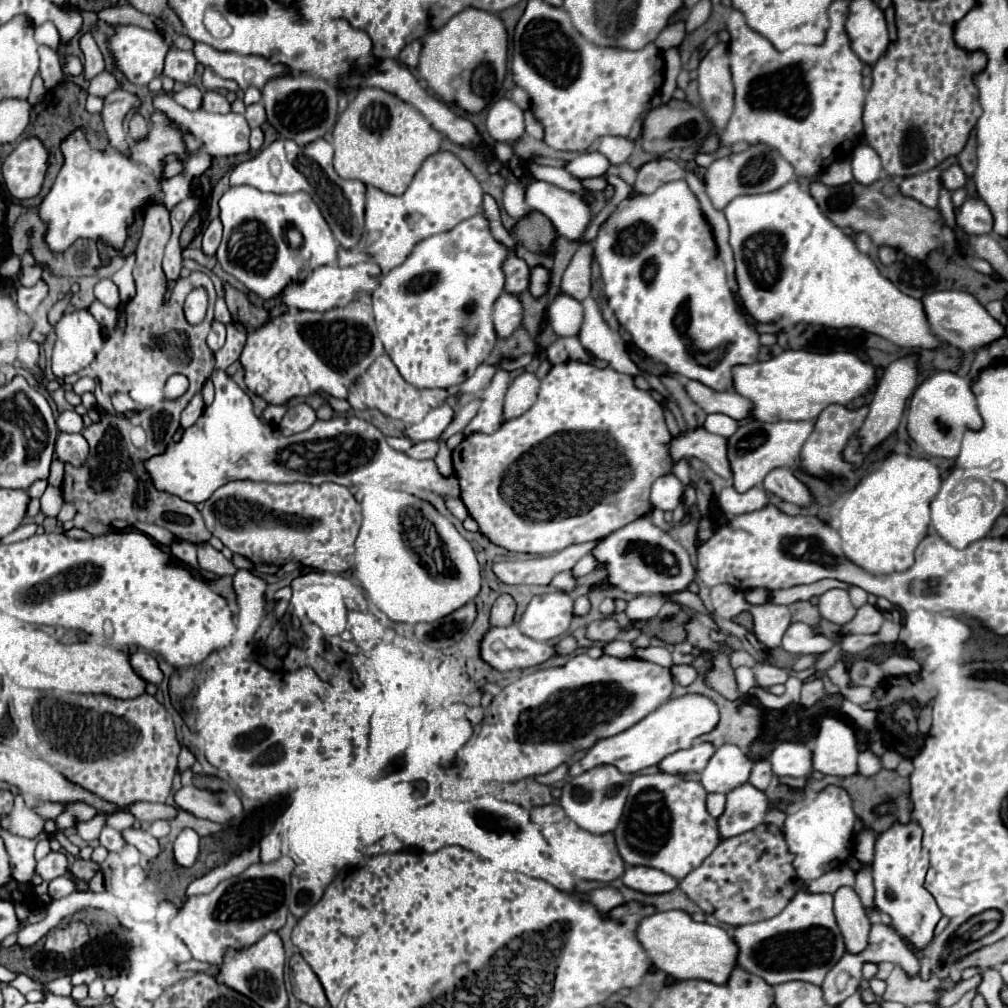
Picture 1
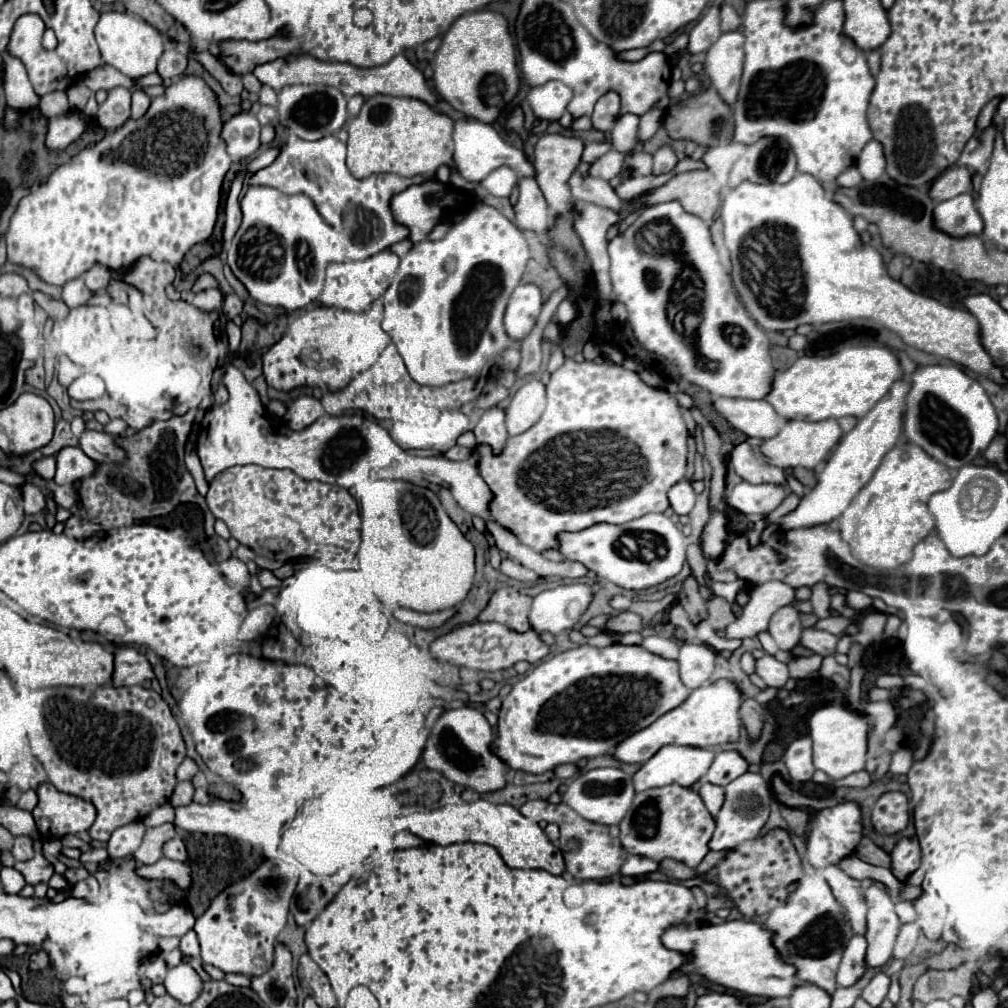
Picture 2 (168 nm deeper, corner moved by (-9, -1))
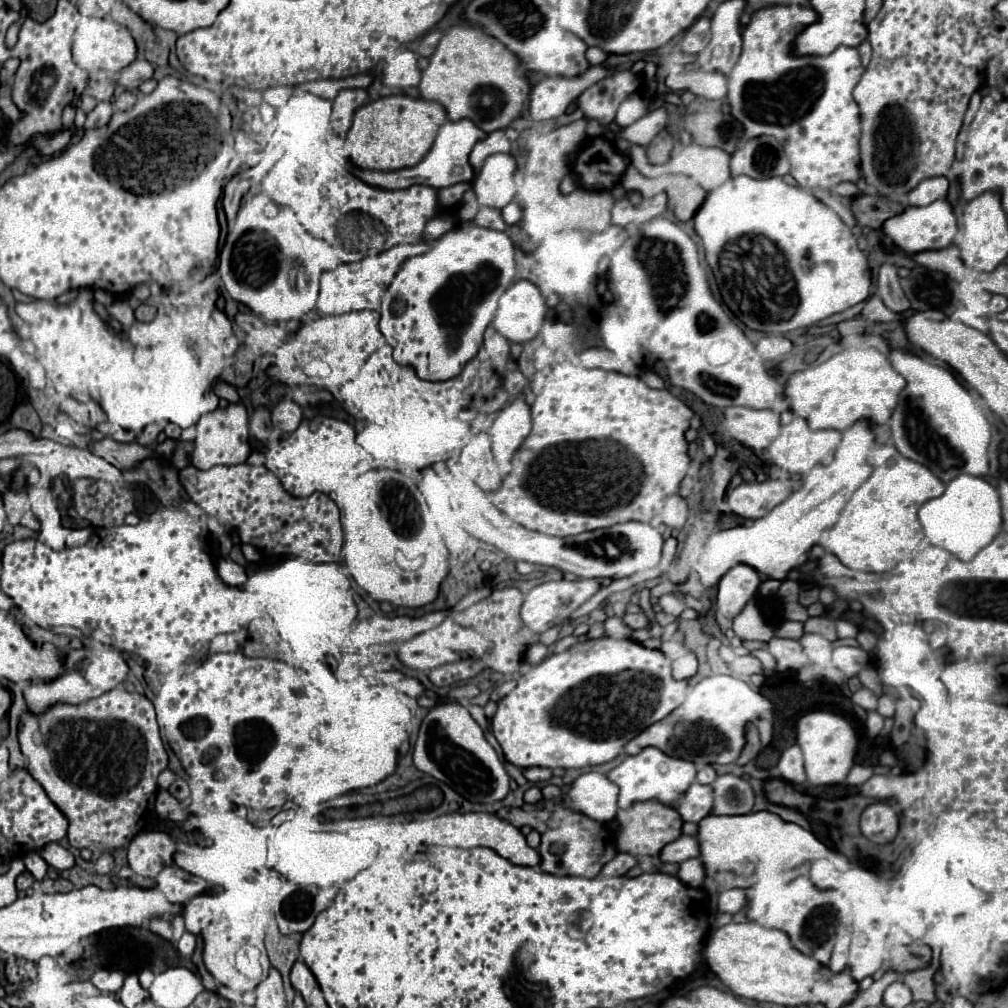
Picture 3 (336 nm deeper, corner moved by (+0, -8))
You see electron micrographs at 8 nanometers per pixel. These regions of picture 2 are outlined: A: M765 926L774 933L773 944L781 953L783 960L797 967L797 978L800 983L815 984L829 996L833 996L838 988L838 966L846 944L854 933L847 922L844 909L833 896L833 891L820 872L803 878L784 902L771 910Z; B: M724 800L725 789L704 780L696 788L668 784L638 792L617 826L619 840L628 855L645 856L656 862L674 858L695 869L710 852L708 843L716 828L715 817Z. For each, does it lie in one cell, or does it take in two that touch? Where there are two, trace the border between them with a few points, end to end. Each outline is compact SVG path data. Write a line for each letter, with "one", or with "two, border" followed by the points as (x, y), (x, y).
A: one
B: two, border (696, 787), (701, 802), (714, 818)

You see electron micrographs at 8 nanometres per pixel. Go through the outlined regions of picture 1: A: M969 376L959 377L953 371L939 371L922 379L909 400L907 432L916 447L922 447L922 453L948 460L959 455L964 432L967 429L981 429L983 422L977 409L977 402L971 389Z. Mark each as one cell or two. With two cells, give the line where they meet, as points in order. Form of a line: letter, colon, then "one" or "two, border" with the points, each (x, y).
A: one

